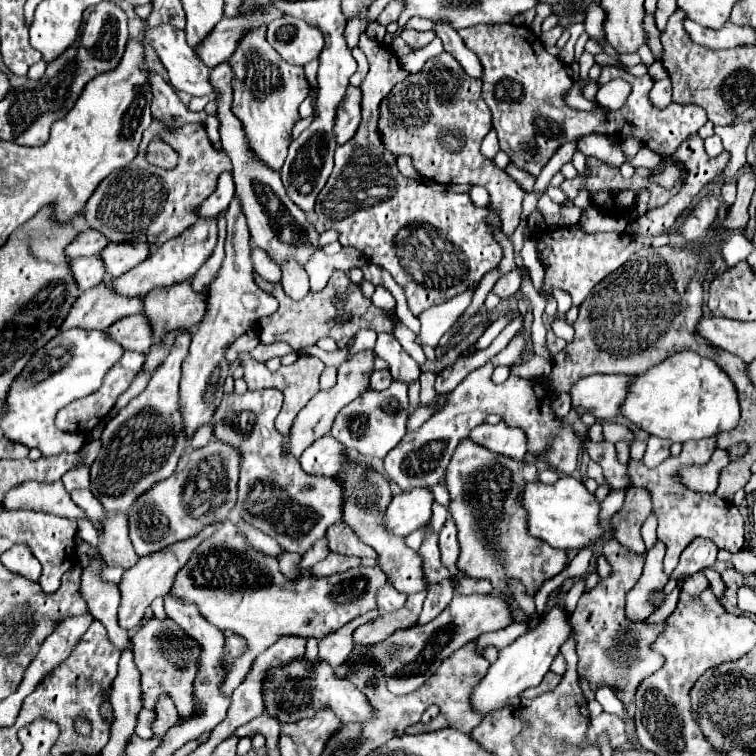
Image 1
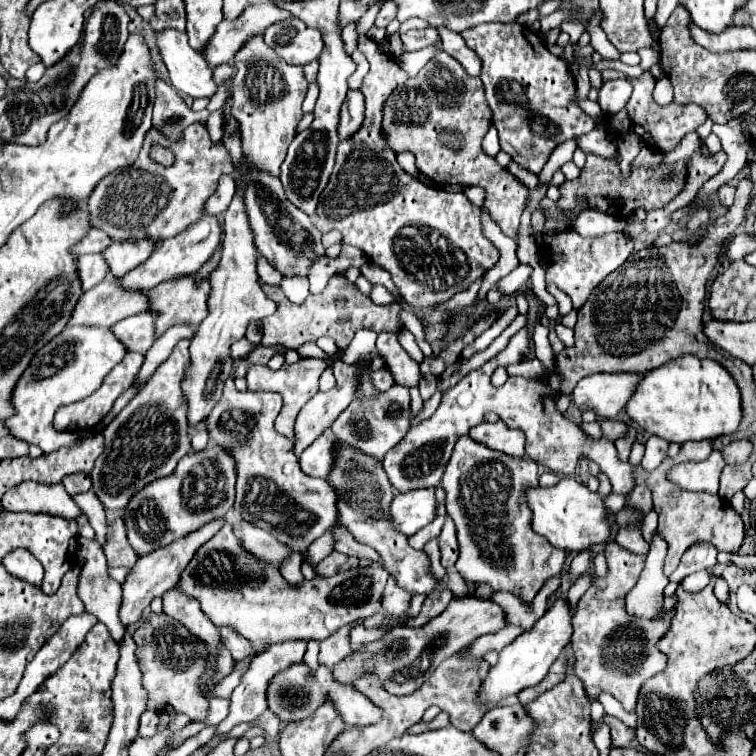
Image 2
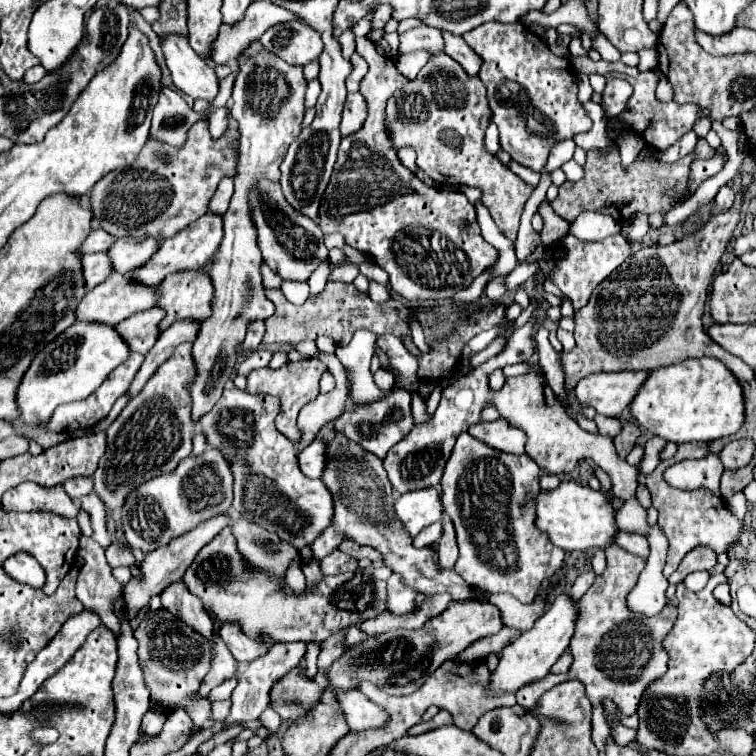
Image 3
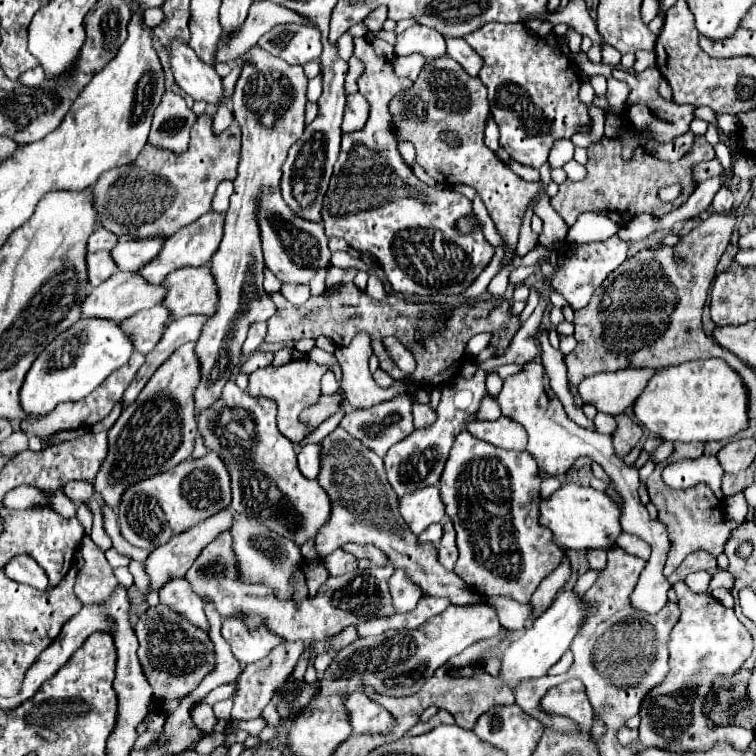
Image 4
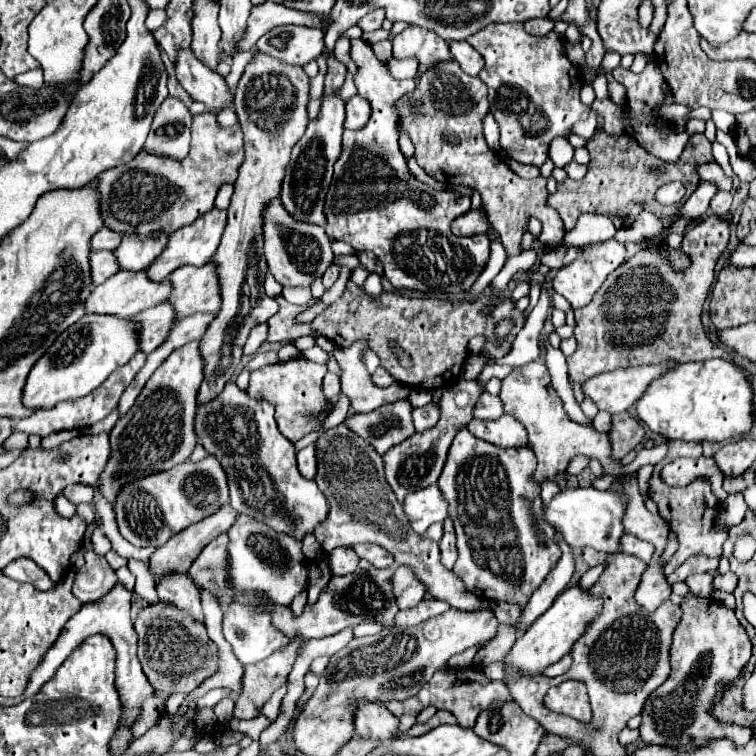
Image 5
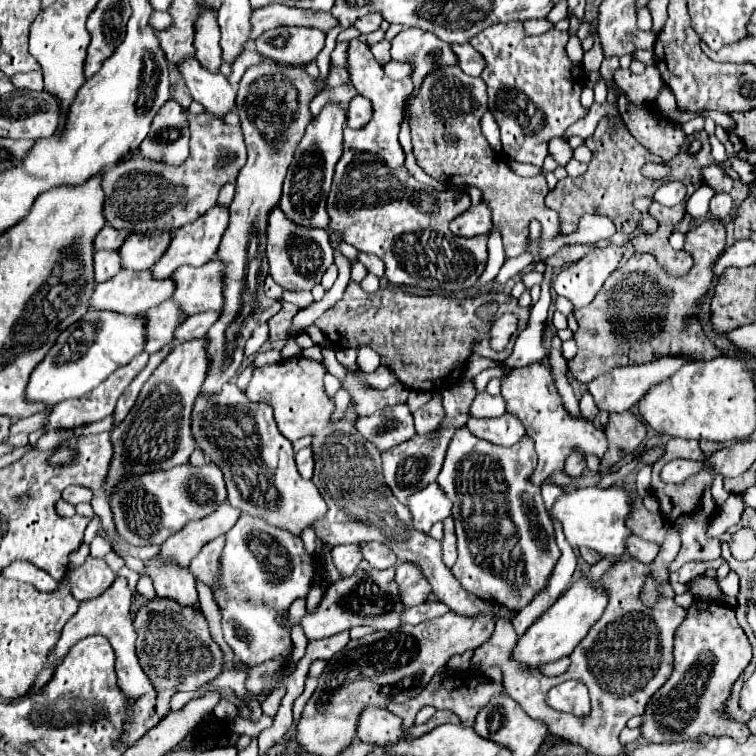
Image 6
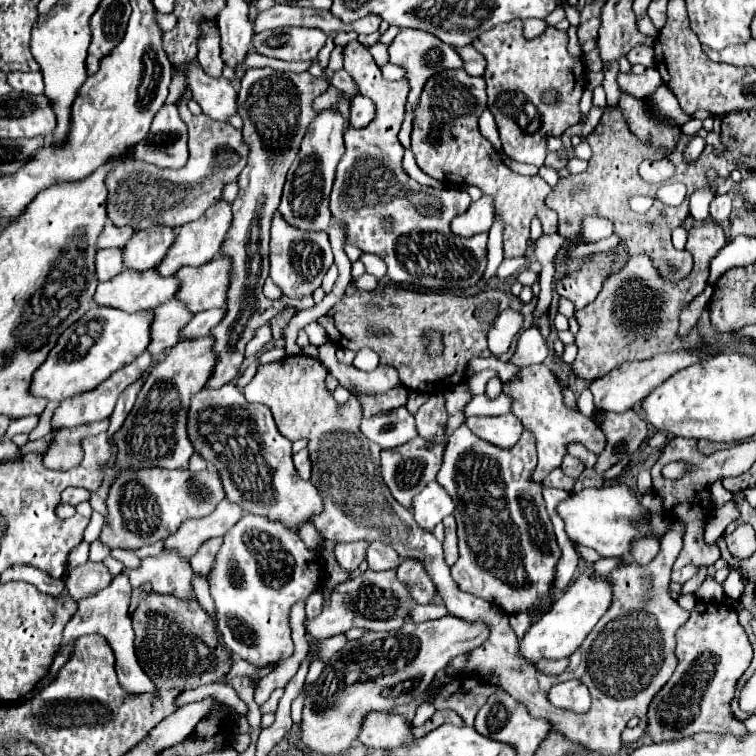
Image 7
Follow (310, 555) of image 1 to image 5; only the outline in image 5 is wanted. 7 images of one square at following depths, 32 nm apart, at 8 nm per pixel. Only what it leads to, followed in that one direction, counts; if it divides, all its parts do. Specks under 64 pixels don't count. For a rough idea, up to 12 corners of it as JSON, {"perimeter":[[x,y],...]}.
{"perimeter":[[346,424],[322,434],[324,552],[378,542],[434,598],[492,610],[386,496],[382,458]]}

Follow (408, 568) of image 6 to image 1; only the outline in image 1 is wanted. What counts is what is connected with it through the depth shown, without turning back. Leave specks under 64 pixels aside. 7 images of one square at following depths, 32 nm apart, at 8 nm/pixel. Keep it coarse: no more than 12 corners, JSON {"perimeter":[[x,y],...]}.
{"perimeter":[[386,583],[376,602],[384,614],[404,608],[408,594]]}

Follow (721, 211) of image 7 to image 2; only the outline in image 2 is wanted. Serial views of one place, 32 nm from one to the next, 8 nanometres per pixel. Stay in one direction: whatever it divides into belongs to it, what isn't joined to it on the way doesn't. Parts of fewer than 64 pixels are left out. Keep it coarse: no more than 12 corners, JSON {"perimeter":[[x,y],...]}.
{"perimeter":[[724,184],[718,190],[718,202],[730,206],[734,202],[734,186]]}

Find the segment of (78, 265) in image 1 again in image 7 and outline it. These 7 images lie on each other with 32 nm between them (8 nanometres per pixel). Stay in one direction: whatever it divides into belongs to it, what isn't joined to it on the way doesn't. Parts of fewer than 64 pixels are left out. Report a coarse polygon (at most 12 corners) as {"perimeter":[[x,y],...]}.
{"perimeter":[[122,248],[96,254],[98,280],[110,280],[122,272]]}

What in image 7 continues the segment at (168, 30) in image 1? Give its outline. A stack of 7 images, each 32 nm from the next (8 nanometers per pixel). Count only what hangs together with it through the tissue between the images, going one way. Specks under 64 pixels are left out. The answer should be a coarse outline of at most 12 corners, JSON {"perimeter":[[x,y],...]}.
{"perimeter":[[196,62],[186,66],[192,98],[206,116],[228,122],[238,92],[224,76],[210,78]]}

